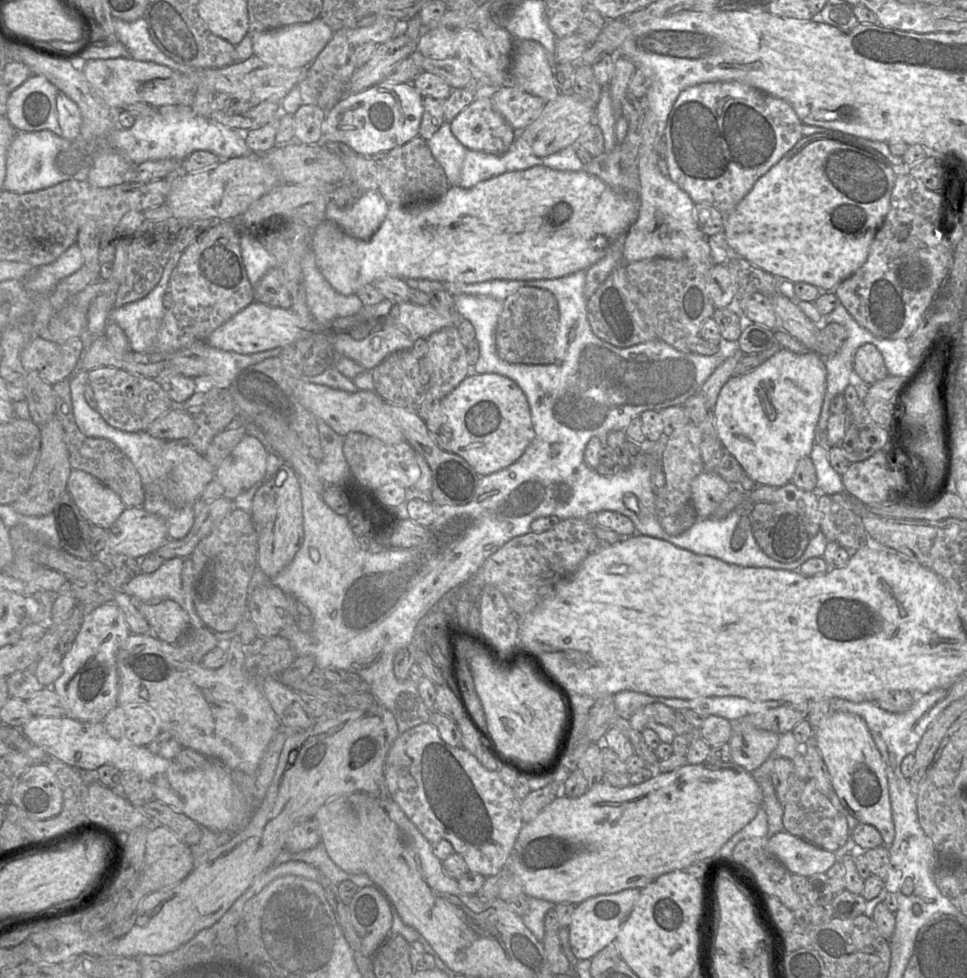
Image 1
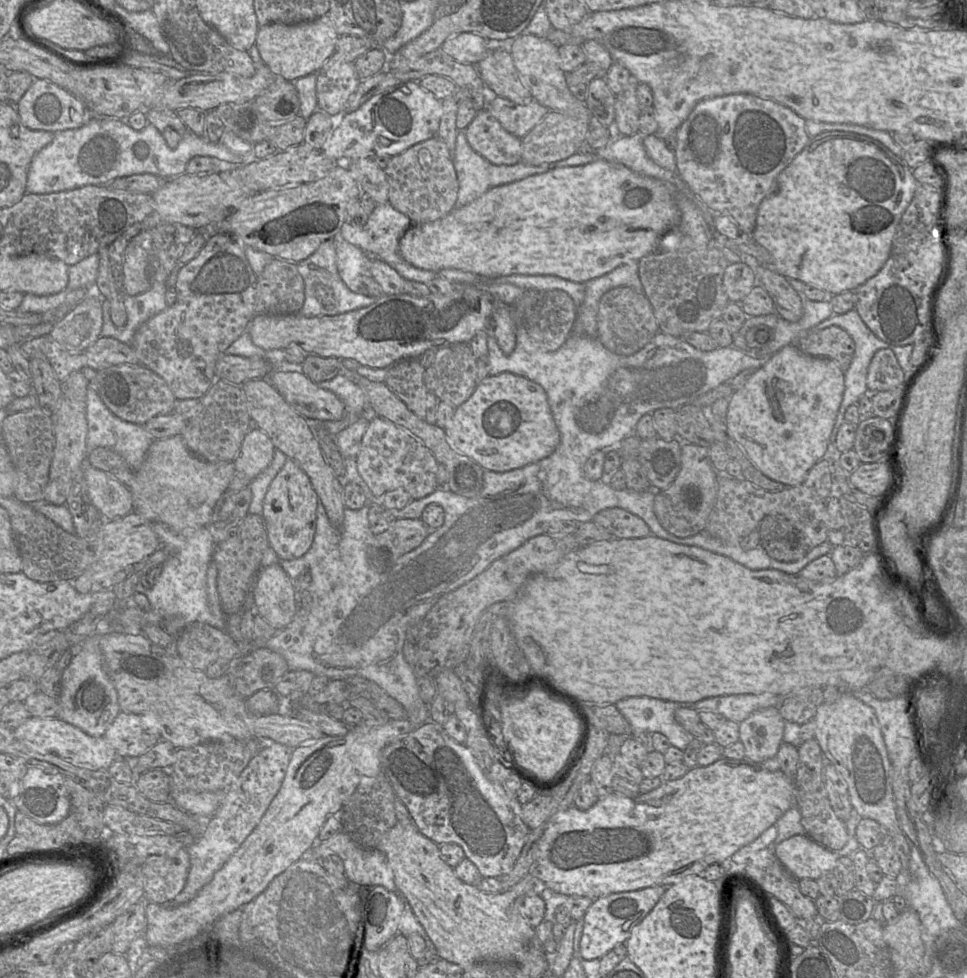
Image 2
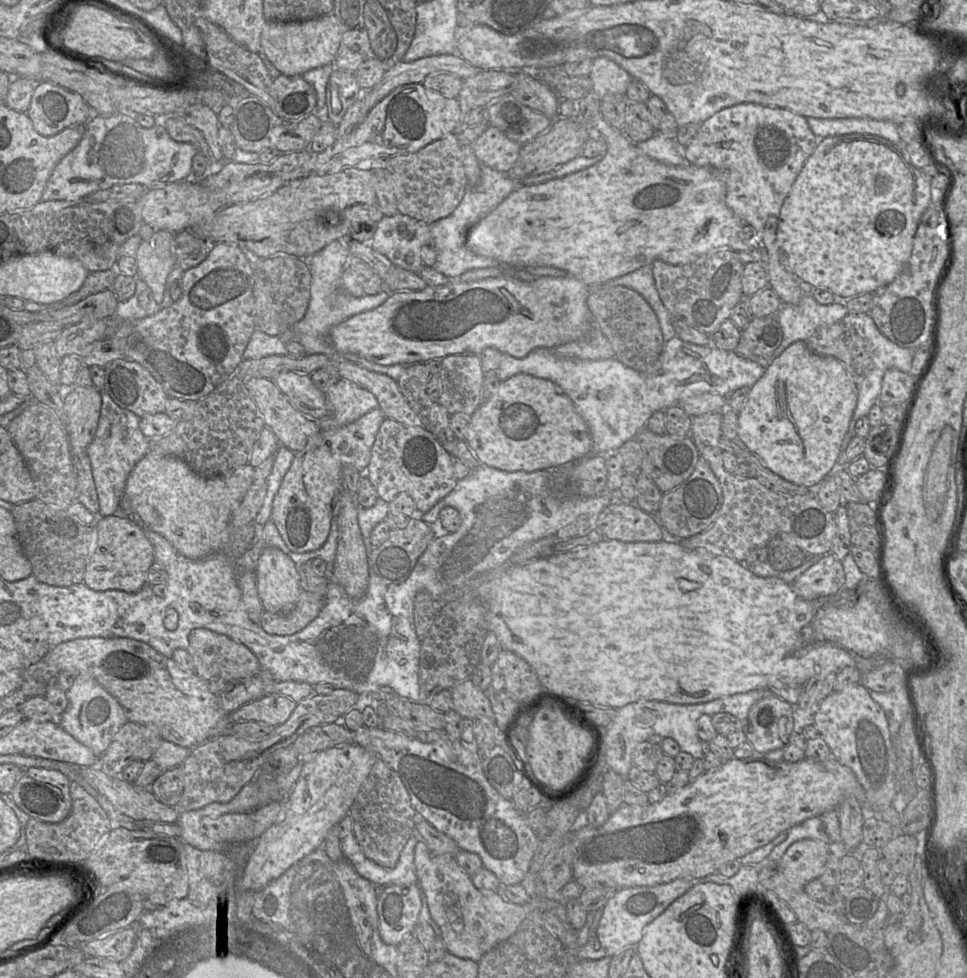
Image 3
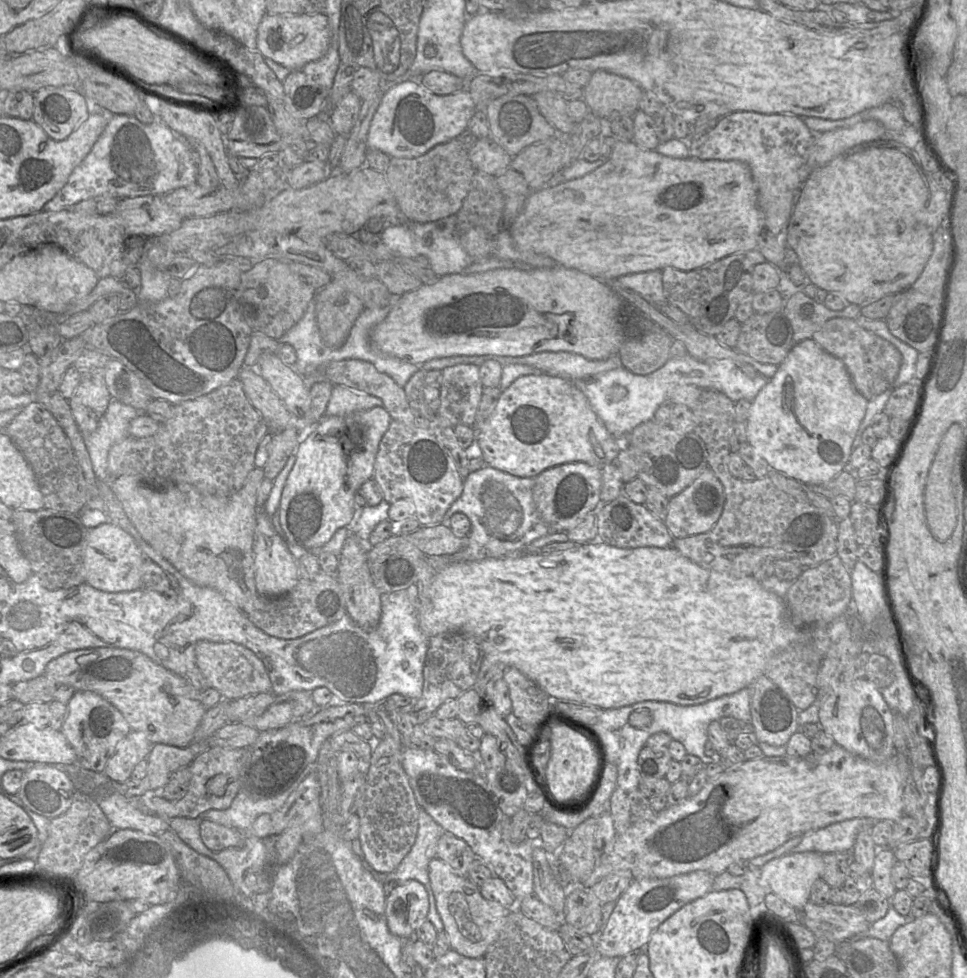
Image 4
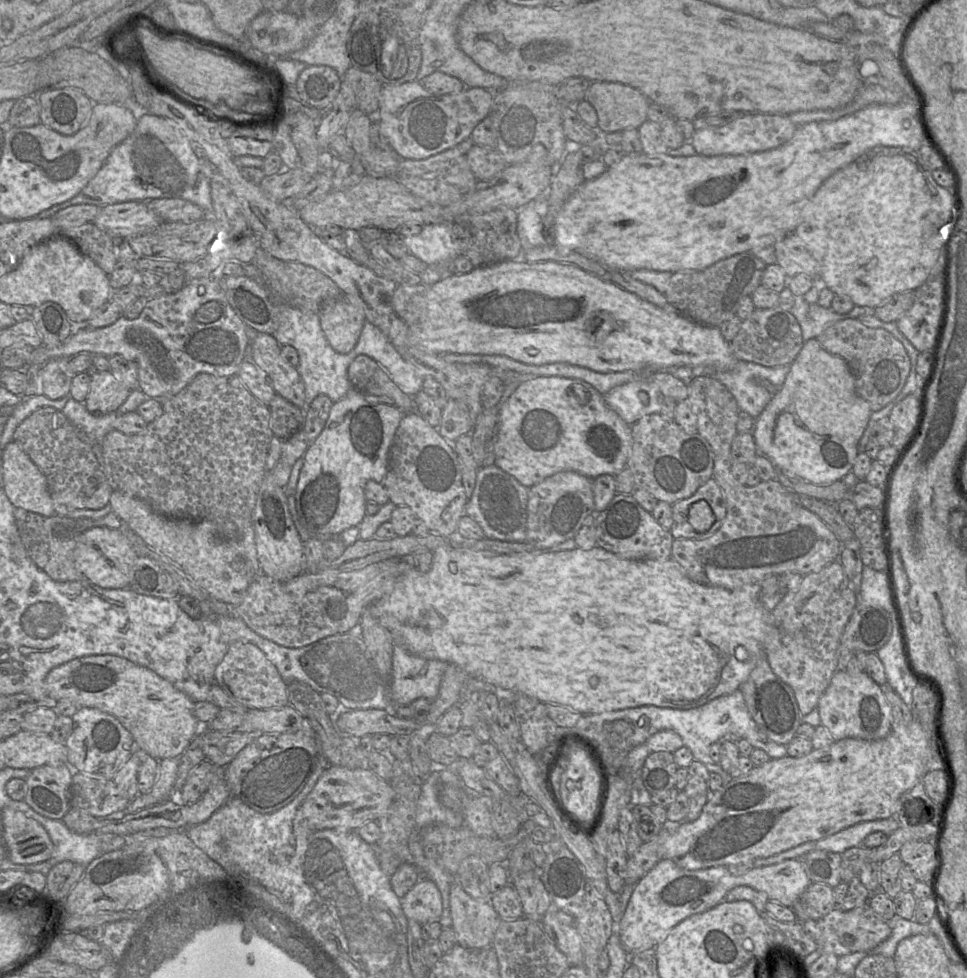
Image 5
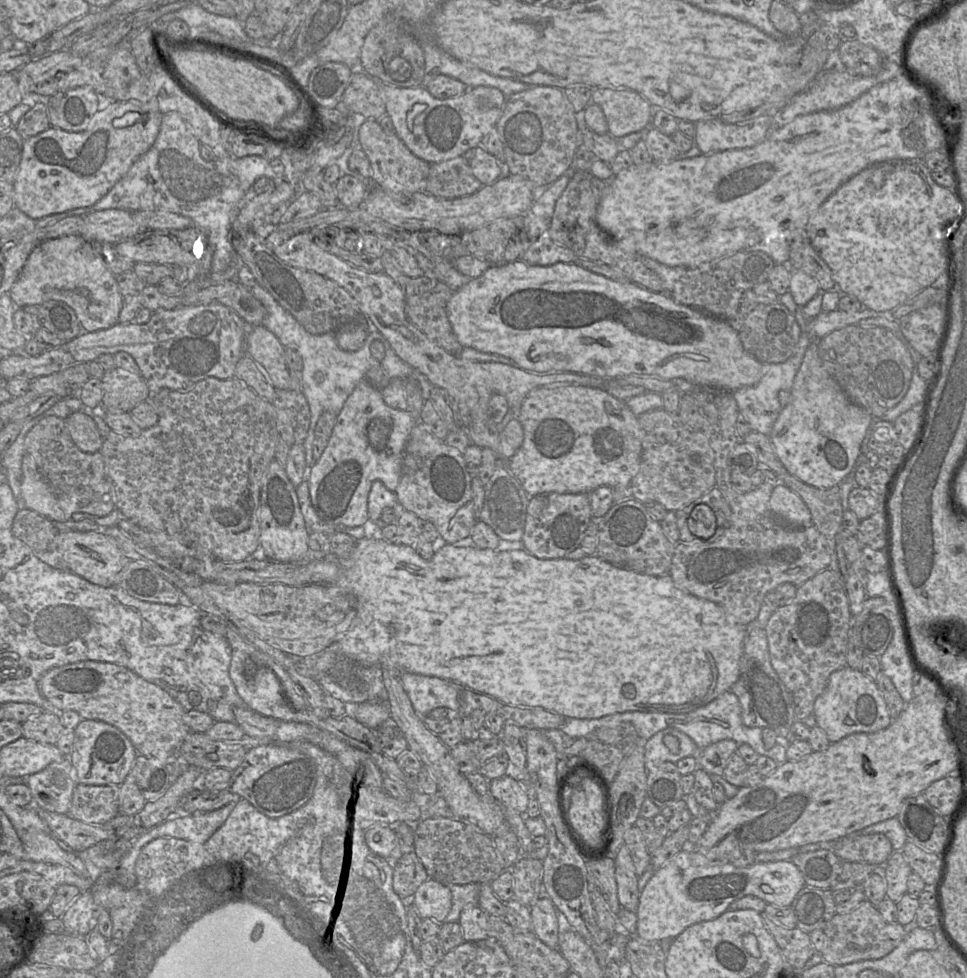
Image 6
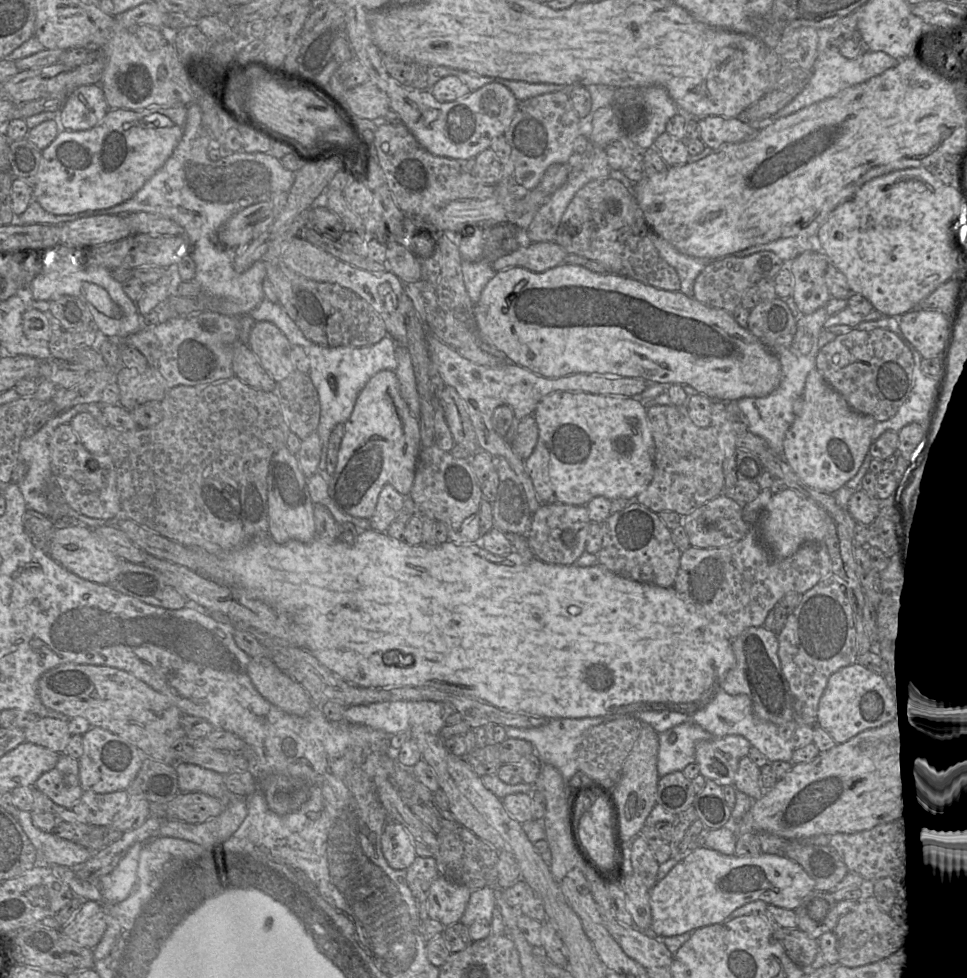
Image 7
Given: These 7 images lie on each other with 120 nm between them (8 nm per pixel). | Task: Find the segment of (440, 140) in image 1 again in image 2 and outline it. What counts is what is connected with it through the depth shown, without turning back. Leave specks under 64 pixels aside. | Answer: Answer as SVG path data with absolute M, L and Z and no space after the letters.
M460 130L457 132L452 157L459 183L455 208L461 208L492 187L489 181L490 163L470 147L465 132Z

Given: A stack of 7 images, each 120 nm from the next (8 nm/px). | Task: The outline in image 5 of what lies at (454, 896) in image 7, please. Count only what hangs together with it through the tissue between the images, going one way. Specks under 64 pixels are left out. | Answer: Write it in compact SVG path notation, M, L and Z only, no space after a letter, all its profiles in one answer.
M421 878L401 899L403 912L418 923L438 921L442 913L442 897L436 884Z

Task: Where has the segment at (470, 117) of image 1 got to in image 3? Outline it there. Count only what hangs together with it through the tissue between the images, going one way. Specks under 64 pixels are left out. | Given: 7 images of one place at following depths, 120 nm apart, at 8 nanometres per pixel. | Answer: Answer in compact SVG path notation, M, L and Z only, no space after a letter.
M490 125L472 145L472 151L481 165L503 173L508 173L515 165L521 148L520 144Z

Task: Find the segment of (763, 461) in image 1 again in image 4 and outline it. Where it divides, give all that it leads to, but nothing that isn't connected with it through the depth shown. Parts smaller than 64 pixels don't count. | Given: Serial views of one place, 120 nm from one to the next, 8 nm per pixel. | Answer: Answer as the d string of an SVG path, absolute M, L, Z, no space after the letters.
M810 338L794 344L785 360L778 366L774 377L768 381L751 403L750 414L746 421L748 443L768 462L771 469L805 485L819 485L831 481L848 464L852 453L852 443L865 416L868 400L855 389L844 363L826 352L815 340Z

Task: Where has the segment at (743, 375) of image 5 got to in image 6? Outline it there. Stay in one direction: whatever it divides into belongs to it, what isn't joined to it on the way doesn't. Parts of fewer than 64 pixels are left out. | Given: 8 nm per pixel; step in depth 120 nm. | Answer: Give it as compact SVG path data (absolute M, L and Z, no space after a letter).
M801 332L798 343L792 355L782 363L762 363L762 378L753 386L745 386L732 391L732 395L737 402L738 411L743 414L750 424L752 431L757 431L769 435L777 420L782 405L778 398L781 390L791 390L795 376L801 366L805 352L814 339L806 332Z

